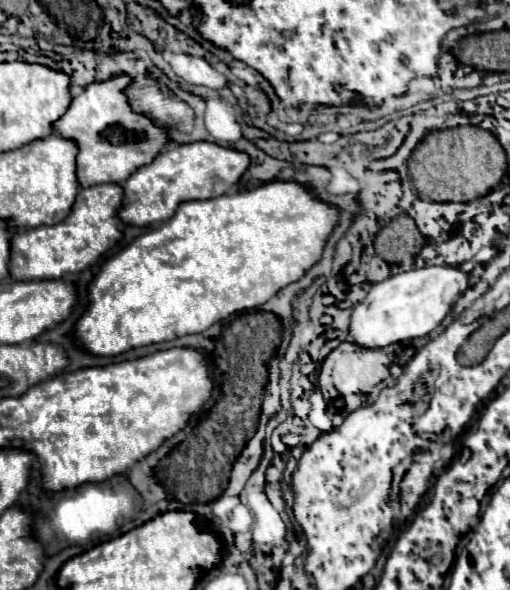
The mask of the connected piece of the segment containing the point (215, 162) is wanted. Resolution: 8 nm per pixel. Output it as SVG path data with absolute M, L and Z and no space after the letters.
M200 141L186 145L168 145L152 163L136 169L124 183L120 183L124 199L118 209L118 219L126 225L130 223L136 227L168 221L176 213L176 207L184 201L214 199L230 193L248 165L250 159L246 153L224 149L216 143Z

